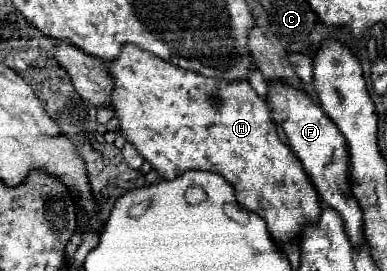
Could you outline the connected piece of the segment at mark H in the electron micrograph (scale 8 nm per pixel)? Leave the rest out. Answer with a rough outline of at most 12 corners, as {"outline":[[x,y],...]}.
{"outline":[[137,45],[105,61],[161,179],[225,177],[285,245],[321,213],[249,81]]}

